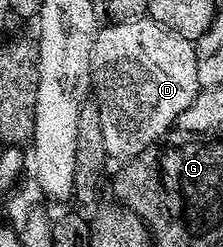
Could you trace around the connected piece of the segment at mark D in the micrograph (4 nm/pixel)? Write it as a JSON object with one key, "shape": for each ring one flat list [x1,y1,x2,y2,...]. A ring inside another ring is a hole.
{"shape":[[152,19,106,26,98,32,93,48,91,96,98,101,108,156,117,163,128,163,176,126,179,115,191,107,202,86,197,78,194,42,183,35]]}

